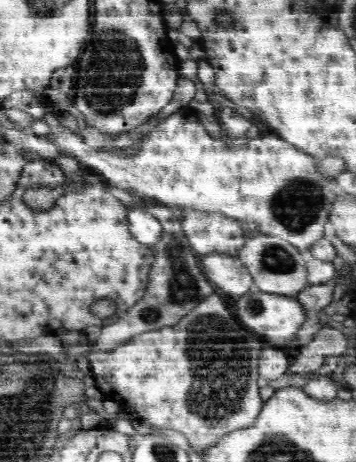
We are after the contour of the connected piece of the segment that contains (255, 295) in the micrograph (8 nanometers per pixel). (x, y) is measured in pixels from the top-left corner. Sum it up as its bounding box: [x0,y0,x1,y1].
[238,291,306,343]

